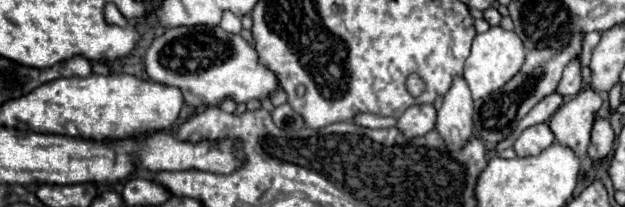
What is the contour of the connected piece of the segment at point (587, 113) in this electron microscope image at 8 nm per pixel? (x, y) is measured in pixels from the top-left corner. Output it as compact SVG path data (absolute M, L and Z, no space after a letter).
M584 68L582 76L584 76L582 94L562 104L548 124L556 142L562 146L568 146L578 158L586 156L586 150L590 144L590 128L592 128L598 108L602 106L602 98L594 90L588 88L590 68Z

